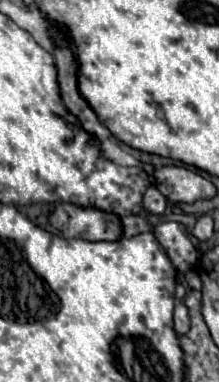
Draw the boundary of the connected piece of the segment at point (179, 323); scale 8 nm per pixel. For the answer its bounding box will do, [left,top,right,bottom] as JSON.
[174,302,190,336]

